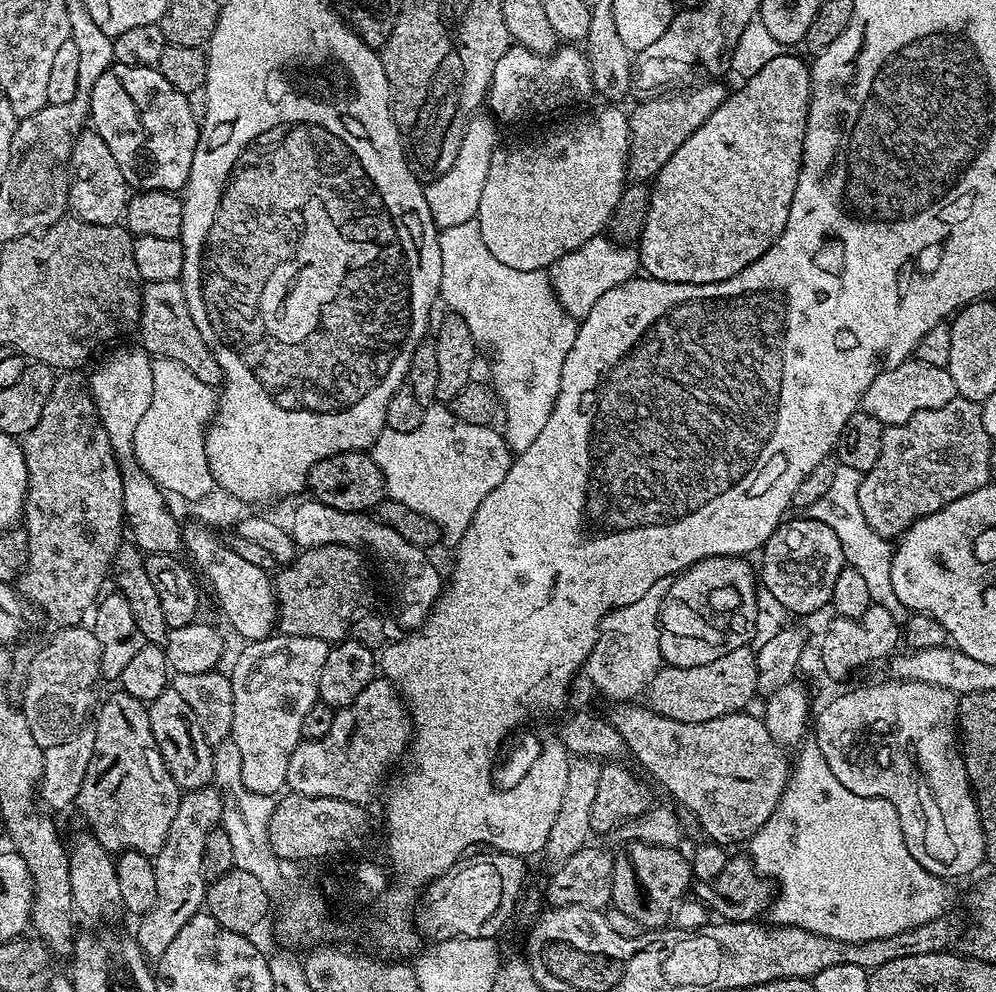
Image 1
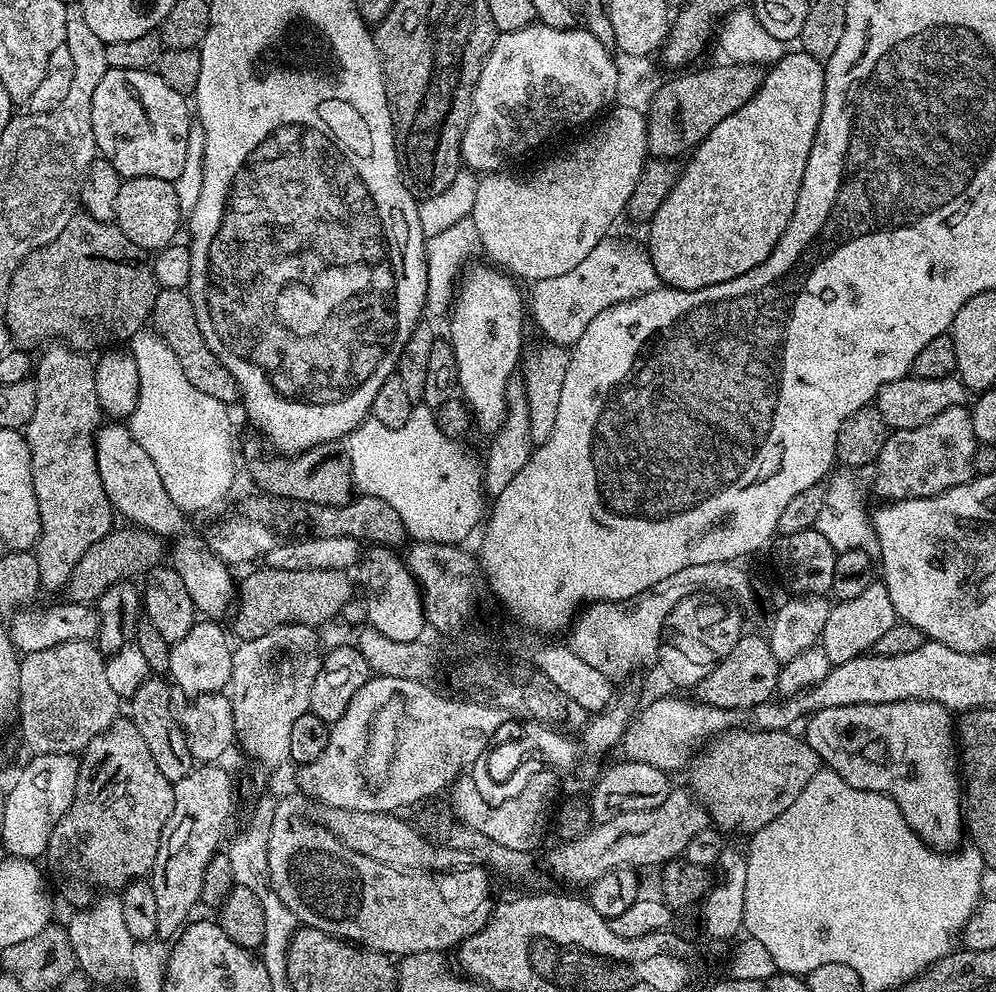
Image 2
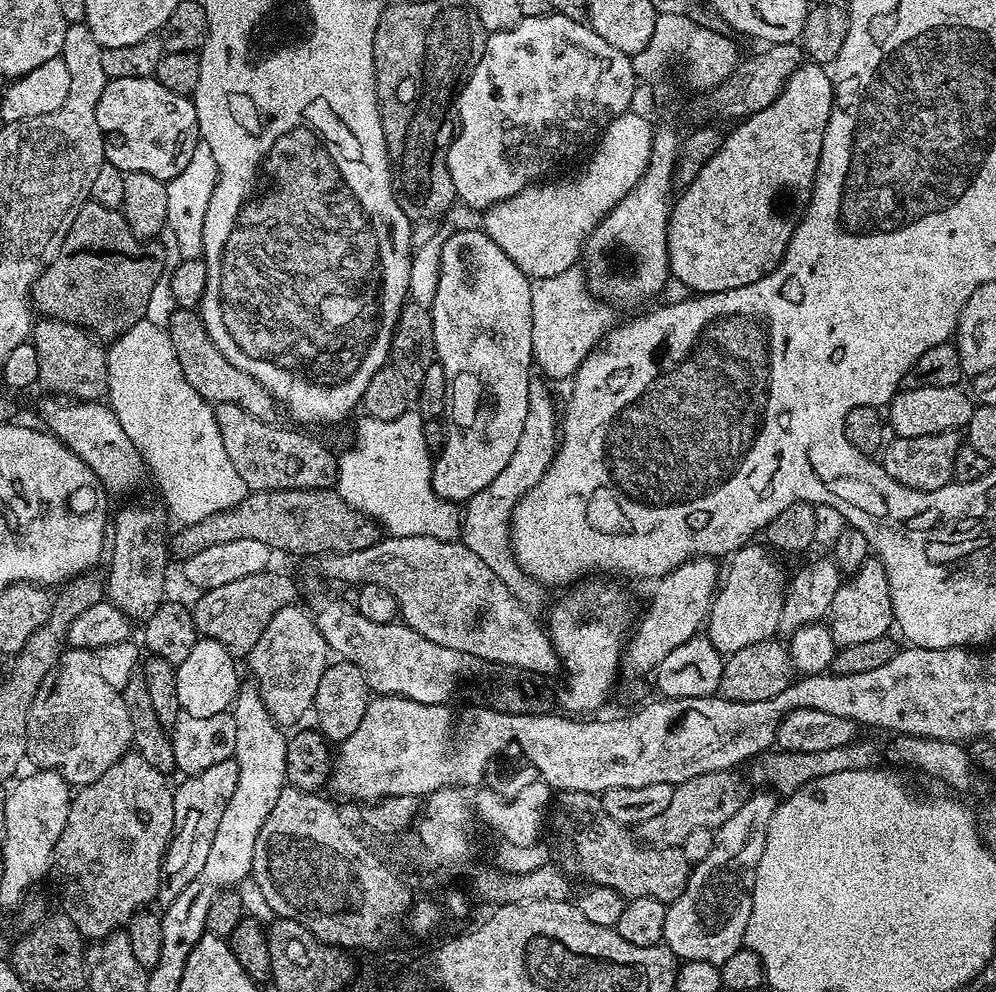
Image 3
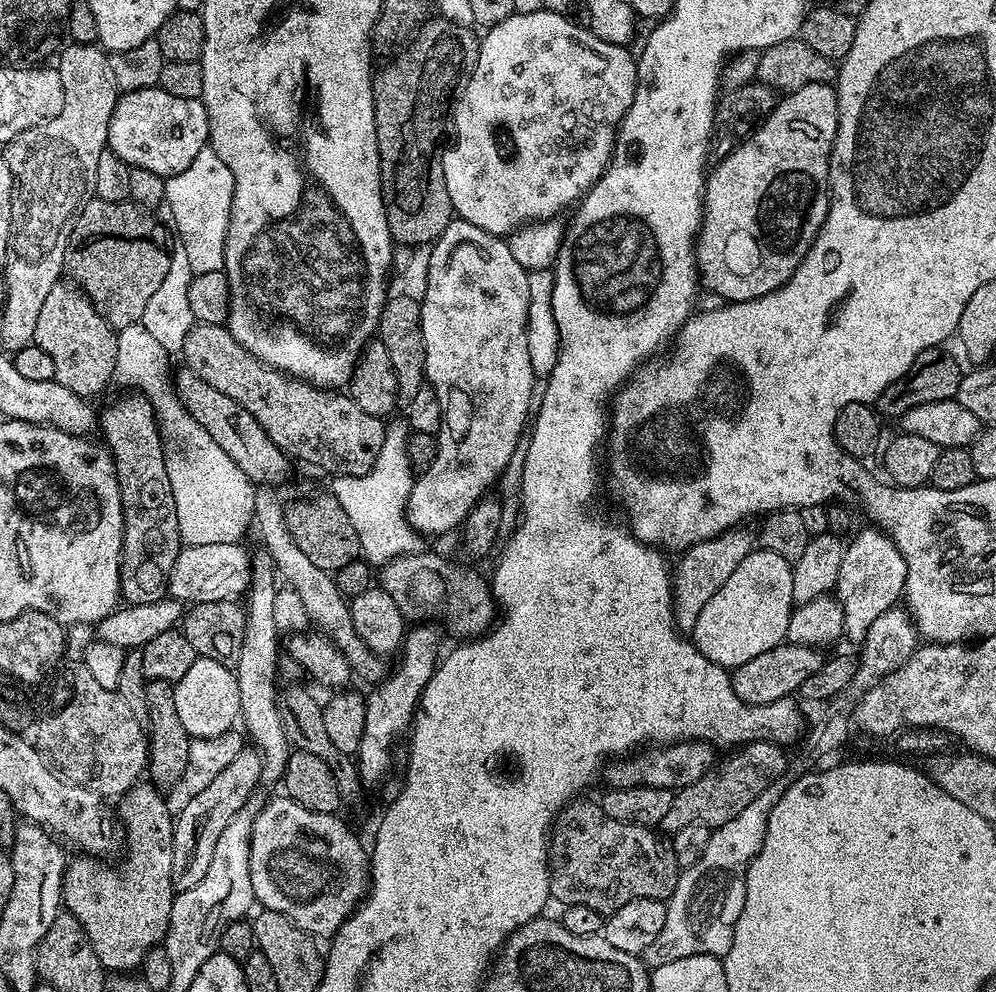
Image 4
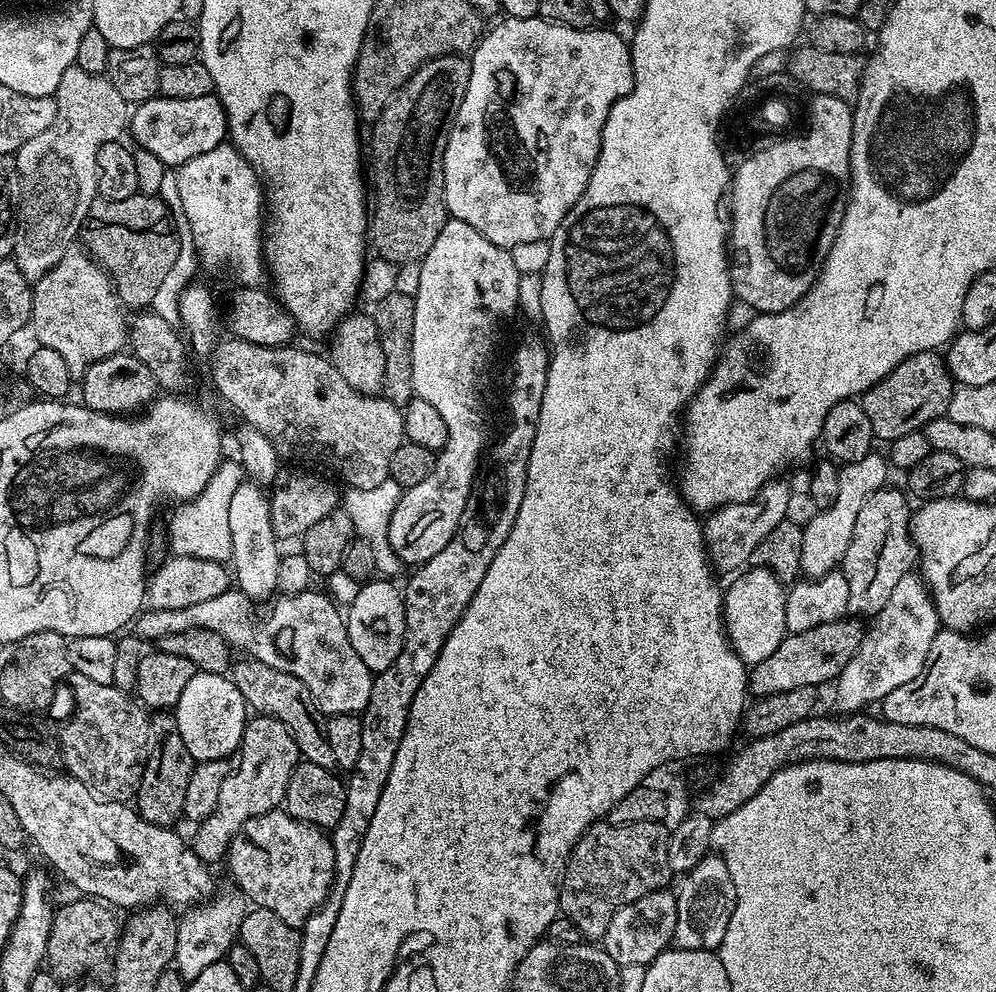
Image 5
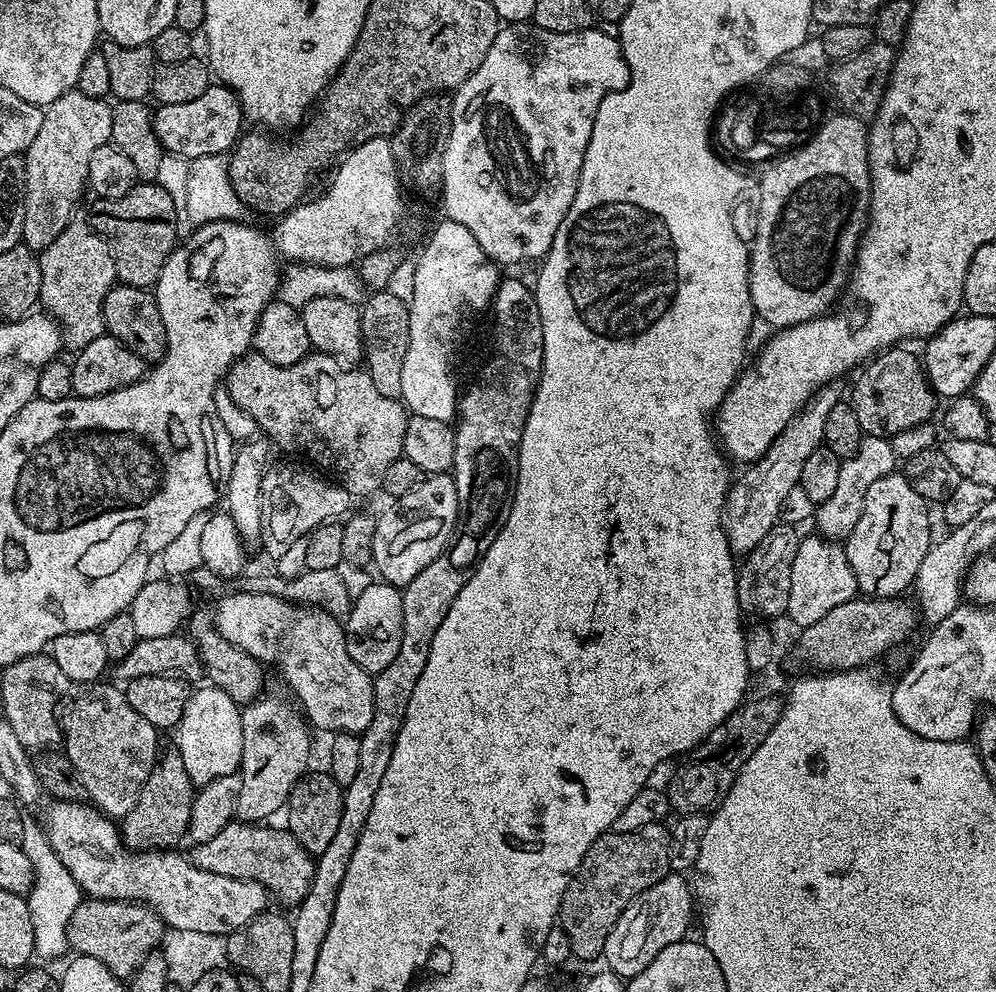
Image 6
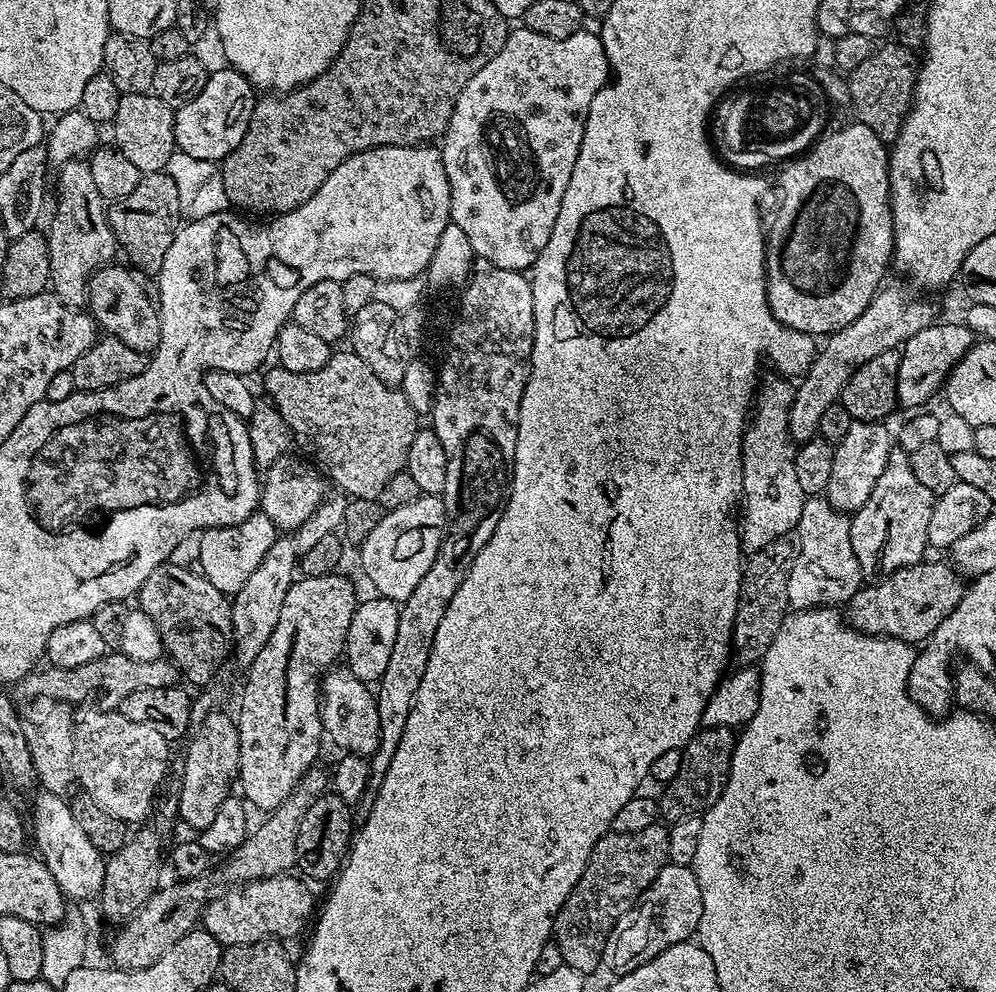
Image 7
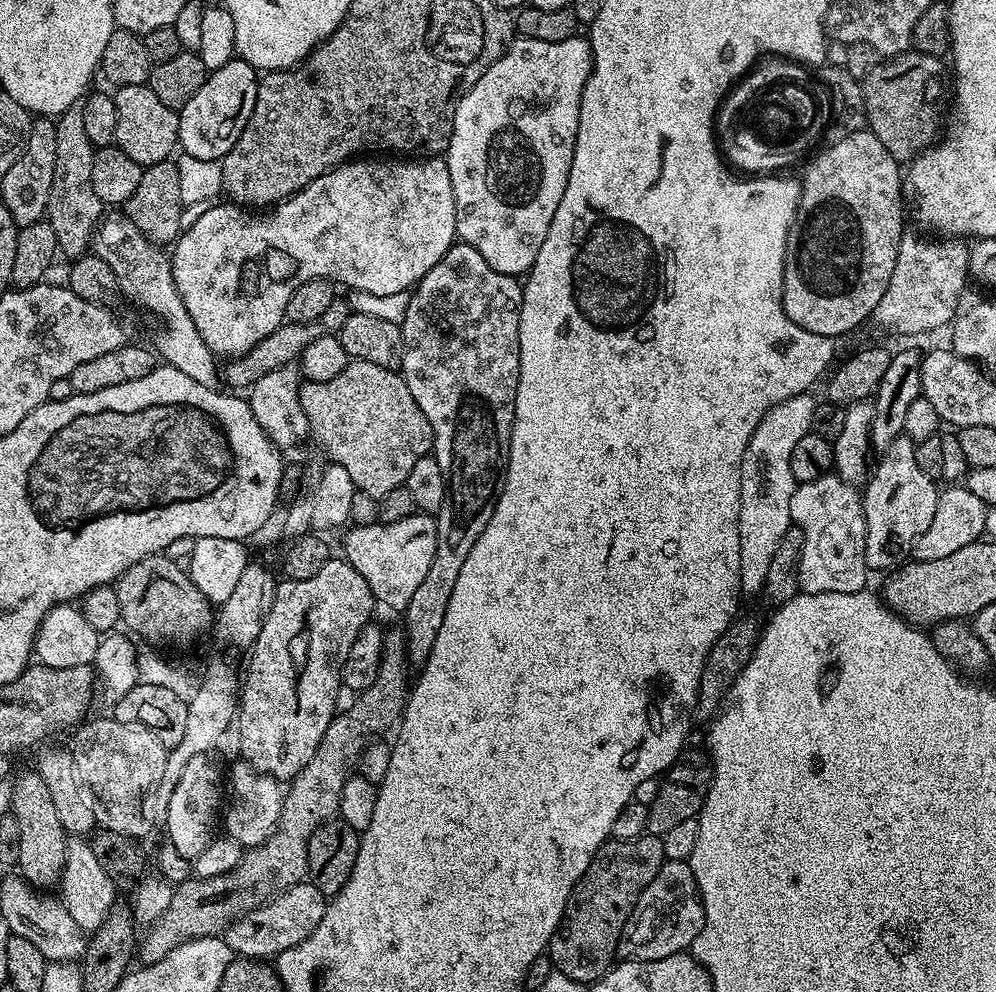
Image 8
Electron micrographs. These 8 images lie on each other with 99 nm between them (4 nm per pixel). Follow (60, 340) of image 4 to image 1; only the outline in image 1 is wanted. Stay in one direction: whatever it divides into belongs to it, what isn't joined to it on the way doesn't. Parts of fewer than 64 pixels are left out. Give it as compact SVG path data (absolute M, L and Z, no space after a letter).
M64 370L57 375L54 386L50 390L50 398L46 402L46 406L42 406L42 418L38 418L38 426L34 426L22 437L22 447L24 449L24 461L26 462L26 478L28 479L28 489L24 495L24 515L22 517L22 526L28 531L28 561L24 571L18 577L18 591L29 605L37 604L56 623L56 626L76 626L83 621L80 619L83 618L84 611L88 607L89 611L97 603L98 597L101 595L100 587L104 584L104 576L106 580L110 572L112 558L116 554L116 549L122 543L120 535L123 534L124 536L126 532L123 510L123 478L116 465L106 430L103 429L102 422L99 420L98 410L95 408L94 398L91 396L89 381L83 371Z

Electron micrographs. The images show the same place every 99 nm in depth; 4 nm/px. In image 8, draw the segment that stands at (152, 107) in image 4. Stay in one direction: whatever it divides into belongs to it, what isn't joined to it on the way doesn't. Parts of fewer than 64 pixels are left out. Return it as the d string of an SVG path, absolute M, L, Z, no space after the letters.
M239 58L228 60L226 66L221 68L211 69L202 86L198 86L198 94L194 94L194 98L190 98L190 102L178 110L179 151L198 159L223 160L234 142L238 142L238 134L242 134L254 110L257 83L257 68Z

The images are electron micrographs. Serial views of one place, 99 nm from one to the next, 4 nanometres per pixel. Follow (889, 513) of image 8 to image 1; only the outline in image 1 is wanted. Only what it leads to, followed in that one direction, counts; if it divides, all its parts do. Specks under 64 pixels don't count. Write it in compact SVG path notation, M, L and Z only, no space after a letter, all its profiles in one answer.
M872 603L856 620L839 615L832 618L820 640L820 664L826 675L844 680L847 676L854 675L859 668L868 668L879 660L887 661L897 651L896 644L898 648L901 640L901 625L892 617L890 610Z

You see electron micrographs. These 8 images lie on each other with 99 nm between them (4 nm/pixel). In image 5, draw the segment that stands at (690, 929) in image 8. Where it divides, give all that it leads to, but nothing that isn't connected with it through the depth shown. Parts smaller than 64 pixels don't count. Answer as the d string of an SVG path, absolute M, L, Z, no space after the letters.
M661 890L651 892L638 902L630 902L614 914L610 926L602 941L605 952L614 958L616 963L623 966L630 963L649 965L658 954L668 951L674 941L674 926L678 922L678 902L676 892Z

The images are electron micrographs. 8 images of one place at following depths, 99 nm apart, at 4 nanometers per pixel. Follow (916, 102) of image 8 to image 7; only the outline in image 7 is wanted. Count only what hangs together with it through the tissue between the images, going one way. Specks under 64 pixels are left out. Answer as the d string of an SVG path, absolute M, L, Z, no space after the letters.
M899 42L877 47L853 72L847 73L846 79L851 100L851 111L856 111L855 119L861 124L870 126L874 134L885 142L895 140L900 127L908 117L916 95L916 73L918 56L911 48L904 48Z

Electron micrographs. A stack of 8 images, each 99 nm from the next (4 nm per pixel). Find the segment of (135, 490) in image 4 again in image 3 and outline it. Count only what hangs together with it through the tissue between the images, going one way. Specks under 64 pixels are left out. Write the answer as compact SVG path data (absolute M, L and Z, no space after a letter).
M163 507L157 508L124 508L120 513L115 513L114 528L116 524L116 537L110 540L110 556L112 561L108 564L108 580L106 576L106 596L122 614L126 614L133 622L143 622L158 610L158 606L164 603L164 575L168 572L168 560L170 561L170 525L169 517Z

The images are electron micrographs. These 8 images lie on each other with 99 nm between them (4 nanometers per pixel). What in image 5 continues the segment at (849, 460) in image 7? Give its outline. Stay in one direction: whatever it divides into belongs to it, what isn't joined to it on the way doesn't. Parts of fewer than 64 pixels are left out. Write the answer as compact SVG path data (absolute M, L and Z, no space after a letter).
M873 454L861 458L859 462L843 465L839 469L838 498L834 500L832 506L817 511L816 516L810 518L808 524L803 525L800 570L805 577L824 576L827 572L837 571L843 565L844 555L850 546L850 538L854 538L854 522L858 518L858 510L862 510L870 494L874 494L889 483L889 461L883 455L880 456Z

